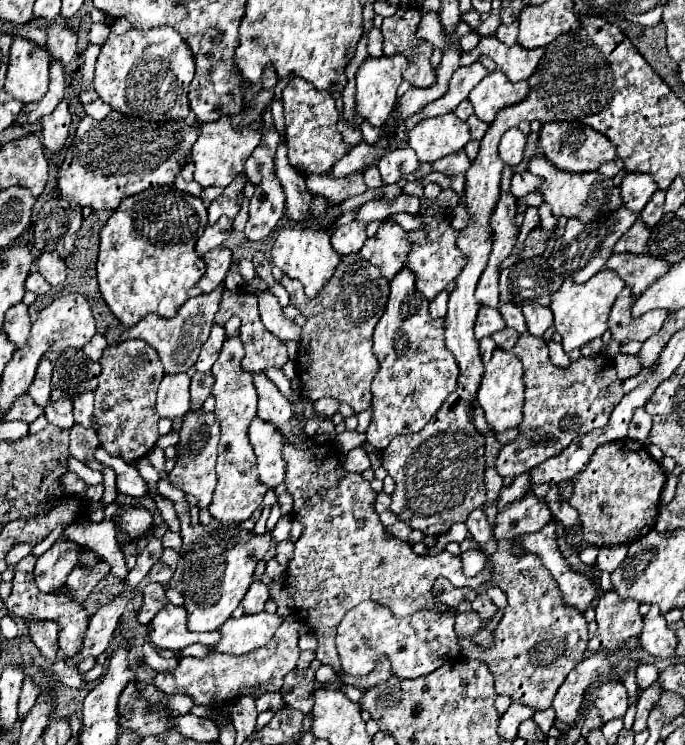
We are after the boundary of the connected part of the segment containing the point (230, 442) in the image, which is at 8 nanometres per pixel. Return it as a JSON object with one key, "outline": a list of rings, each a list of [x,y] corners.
{"outline":[[[238,332],[230,338],[226,338],[220,358],[216,360],[212,372],[216,376],[216,384],[212,390],[212,396],[216,396],[216,416],[220,420],[220,430],[222,430],[222,438],[220,438],[220,446],[218,446],[218,464],[216,464],[216,472],[218,472],[218,486],[214,492],[214,500],[208,506],[210,514],[220,520],[220,522],[244,522],[248,518],[252,518],[252,514],[260,508],[262,498],[266,494],[266,486],[262,486],[258,482],[258,470],[256,470],[256,456],[254,450],[250,448],[250,440],[246,436],[248,426],[252,422],[252,418],[256,416],[256,388],[252,384],[252,374],[242,370],[242,356],[244,356],[244,348],[242,348],[242,340],[238,336]]]}

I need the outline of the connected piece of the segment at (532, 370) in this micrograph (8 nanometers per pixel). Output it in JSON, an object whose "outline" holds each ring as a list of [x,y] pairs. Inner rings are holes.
{"outline":[[[528,332],[520,336],[512,352],[524,364],[524,382],[526,382],[526,400],[524,400],[524,420],[518,426],[518,438],[502,446],[496,460],[500,476],[516,478],[534,466],[546,462],[550,456],[558,456],[568,444],[586,432],[606,426],[610,412],[622,400],[622,380],[616,374],[612,360],[604,354],[598,356],[580,356],[568,368],[558,368],[548,358],[548,348],[544,338],[536,338]]]}

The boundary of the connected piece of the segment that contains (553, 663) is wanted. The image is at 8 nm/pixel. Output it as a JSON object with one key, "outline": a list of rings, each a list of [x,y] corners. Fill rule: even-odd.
{"outline":[[[500,540],[498,552],[490,556],[490,562],[494,564],[494,584],[508,596],[508,608],[494,632],[496,646],[486,650],[472,642],[472,636],[480,630],[480,618],[476,612],[456,614],[456,632],[462,646],[460,656],[464,660],[484,660],[494,674],[498,694],[508,694],[514,702],[544,710],[552,704],[570,670],[584,658],[590,640],[588,622],[584,620],[584,614],[562,602],[556,580],[546,572],[546,566],[538,556],[514,556],[510,552],[510,542]]]}

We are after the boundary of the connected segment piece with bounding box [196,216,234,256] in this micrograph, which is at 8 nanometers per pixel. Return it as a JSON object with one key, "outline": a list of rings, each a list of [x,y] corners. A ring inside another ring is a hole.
{"outline":[[[222,216],[216,224],[212,224],[212,226],[208,226],[206,230],[204,230],[204,234],[200,236],[200,240],[198,240],[198,244],[196,244],[196,252],[202,256],[204,252],[208,252],[208,250],[212,250],[212,248],[218,248],[218,246],[222,246],[222,242],[228,238],[228,234],[232,232],[232,218],[228,218],[228,216]]]}

